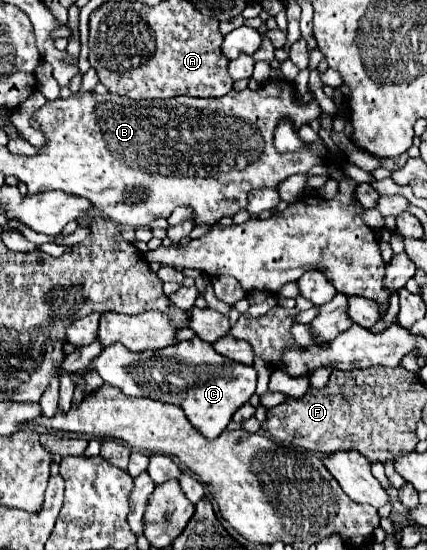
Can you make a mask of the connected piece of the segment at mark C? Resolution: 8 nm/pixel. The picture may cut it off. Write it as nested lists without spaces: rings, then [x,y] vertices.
[[[199,337],[155,351],[153,357],[127,351],[121,343],[115,343],[105,347],[99,361],[95,359],[89,369],[97,369],[105,383],[119,387],[125,395],[179,405],[191,425],[207,439],[217,437],[229,425],[231,415],[249,401],[257,385],[255,367],[225,359]]]

